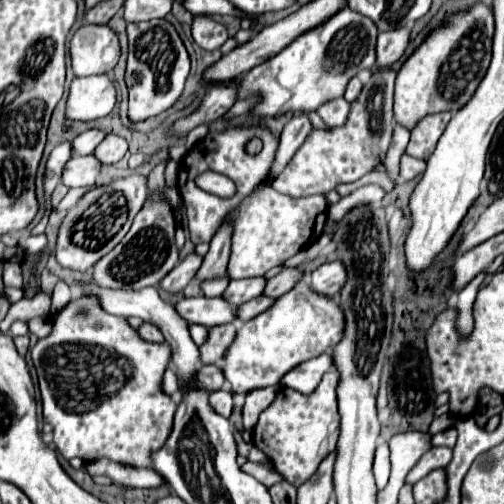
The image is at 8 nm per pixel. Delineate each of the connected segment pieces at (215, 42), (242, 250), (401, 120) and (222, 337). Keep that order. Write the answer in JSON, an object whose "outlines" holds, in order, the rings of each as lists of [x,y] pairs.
{"outlines":[[[[194,16],[192,34],[194,34],[196,44],[206,50],[216,50],[228,40],[228,30],[220,26],[218,22],[212,22],[204,16]]],[[[268,186],[244,198],[244,202],[232,214],[228,214],[228,218],[234,218],[232,254],[228,264],[230,280],[264,276],[274,266],[284,264],[288,258],[296,256],[300,250],[316,242],[316,238],[322,234],[326,226],[328,200],[324,194],[290,198],[278,194]]],[[[478,2],[464,14],[454,14],[444,26],[434,30],[424,44],[404,62],[396,76],[394,118],[400,126],[414,130],[418,122],[438,112],[458,112],[486,76],[492,58],[494,18],[488,2]]],[[[234,324],[212,328],[210,330],[210,338],[206,340],[206,346],[200,348],[202,362],[204,364],[218,364],[224,358],[224,354],[228,352],[228,348],[232,346],[234,336],[236,336]]]]}

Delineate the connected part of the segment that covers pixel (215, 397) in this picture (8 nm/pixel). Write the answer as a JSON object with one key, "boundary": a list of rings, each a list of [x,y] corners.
{"boundary":[[[216,390],[210,394],[210,404],[214,406],[214,410],[222,416],[230,416],[232,412],[232,392],[228,390]]]}

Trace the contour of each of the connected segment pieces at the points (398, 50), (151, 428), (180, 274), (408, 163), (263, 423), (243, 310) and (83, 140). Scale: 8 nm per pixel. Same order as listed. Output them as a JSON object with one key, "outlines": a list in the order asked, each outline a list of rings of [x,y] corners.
{"outlines":[[[[410,28],[382,32],[376,44],[376,66],[382,70],[390,68],[396,60],[400,60],[408,46],[408,38],[410,38]]],[[[80,296],[80,298],[72,300],[62,310],[58,310],[54,316],[50,316],[50,324],[52,324],[50,336],[40,338],[36,342],[36,346],[32,348],[32,362],[34,362],[36,372],[38,372],[44,422],[52,426],[54,444],[56,444],[58,452],[66,460],[80,458],[84,462],[94,462],[98,458],[108,458],[108,460],[114,460],[114,462],[120,462],[120,464],[132,466],[132,468],[152,468],[152,454],[158,452],[166,444],[166,440],[168,440],[168,436],[172,432],[172,420],[174,420],[174,412],[176,412],[176,402],[162,390],[164,370],[166,370],[166,366],[170,362],[170,346],[148,342],[148,340],[140,338],[138,330],[132,328],[124,316],[114,316],[114,314],[108,314],[106,310],[102,310],[102,306],[100,306],[96,296]]],[[[190,254],[170,274],[166,274],[166,278],[160,282],[160,288],[170,292],[170,294],[182,292],[188,286],[188,282],[196,276],[200,264],[202,264],[202,258],[196,254]]],[[[406,152],[402,154],[402,158],[400,158],[400,178],[402,180],[412,180],[412,178],[420,176],[424,170],[426,170],[426,162],[416,160],[416,158],[408,156]]],[[[334,368],[324,374],[322,382],[312,394],[302,394],[292,388],[282,388],[274,402],[260,414],[260,420],[254,428],[254,444],[274,462],[274,468],[292,484],[304,484],[322,458],[336,450],[338,432],[340,432],[340,414],[336,388],[340,382],[340,372]]],[[[264,296],[264,298],[254,298],[254,300],[250,300],[250,302],[246,302],[246,304],[242,304],[242,306],[238,308],[238,318],[240,318],[242,322],[252,320],[254,316],[262,314],[264,310],[268,310],[274,302],[276,302],[276,298],[268,298],[268,296]]],[[[90,128],[86,132],[82,132],[80,136],[76,136],[72,140],[72,148],[74,148],[74,154],[92,154],[96,150],[96,146],[106,138],[106,132],[104,130],[98,130],[98,128]]]]}

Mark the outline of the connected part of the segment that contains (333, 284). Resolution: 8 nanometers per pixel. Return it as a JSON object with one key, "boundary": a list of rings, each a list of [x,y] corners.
{"boundary":[[[340,260],[326,262],[312,272],[312,288],[330,298],[338,298],[346,284],[346,266]]]}

